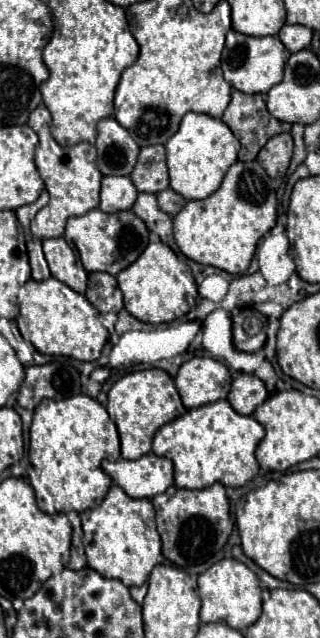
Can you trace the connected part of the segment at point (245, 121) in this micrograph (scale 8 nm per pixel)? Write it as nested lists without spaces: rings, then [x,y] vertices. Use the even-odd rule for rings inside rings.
[[[241,91],[231,93],[231,103],[221,117],[235,137],[241,141],[239,161],[253,161],[259,149],[279,133],[291,131],[289,123],[275,119],[265,107],[265,95],[247,95]]]

